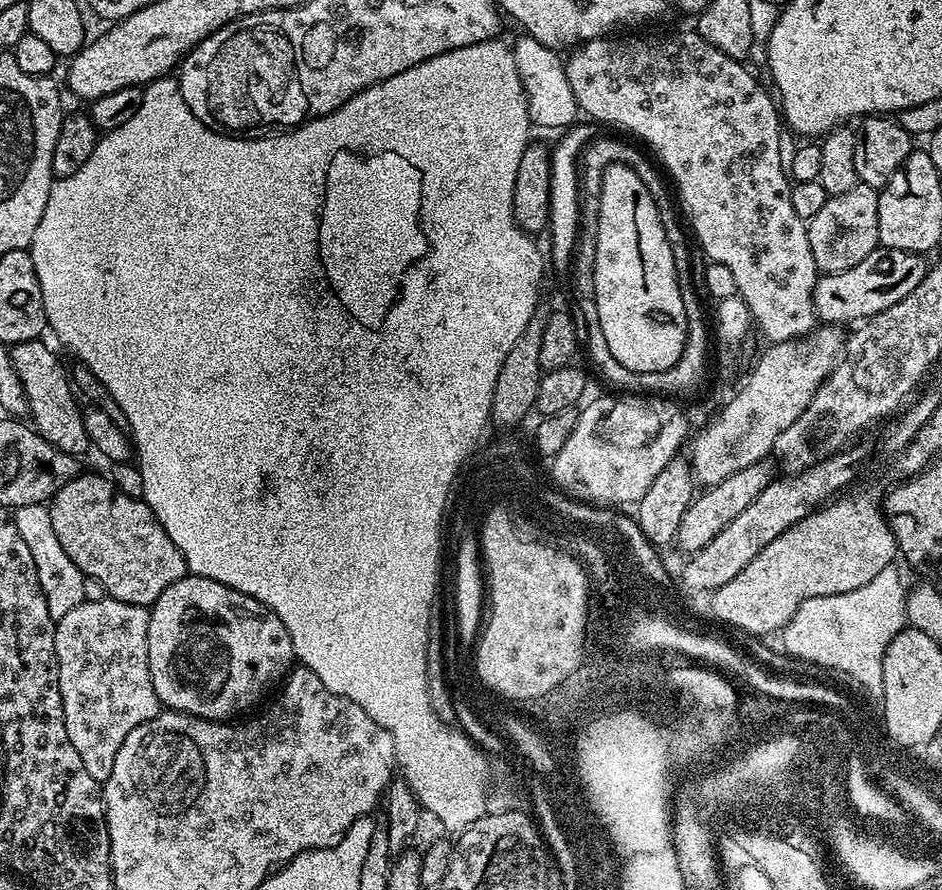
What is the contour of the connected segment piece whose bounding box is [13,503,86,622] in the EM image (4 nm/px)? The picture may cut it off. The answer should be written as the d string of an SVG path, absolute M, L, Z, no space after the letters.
M45 503L15 509L13 520L19 534L22 535L22 540L29 547L35 569L38 570L39 585L42 586L46 596L47 610L54 622L61 620L72 611L74 606L84 602L84 581L86 578L63 550L62 544L54 532L49 507Z

